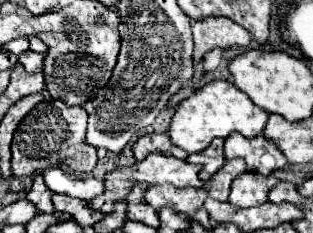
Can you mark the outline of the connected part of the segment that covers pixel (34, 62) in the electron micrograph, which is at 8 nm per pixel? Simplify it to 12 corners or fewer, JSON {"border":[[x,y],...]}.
{"border":[[25,51],[19,63],[27,73],[43,69],[45,55],[35,51]]}

